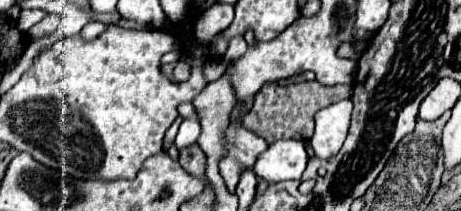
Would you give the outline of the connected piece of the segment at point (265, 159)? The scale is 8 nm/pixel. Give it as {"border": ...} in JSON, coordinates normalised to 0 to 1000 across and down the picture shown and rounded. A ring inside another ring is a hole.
{"border":[[[599,664],[555,749],[551,825],[581,872],[646,853],[664,796],[664,768],[668,730],[659,711],[659,673]]]}

